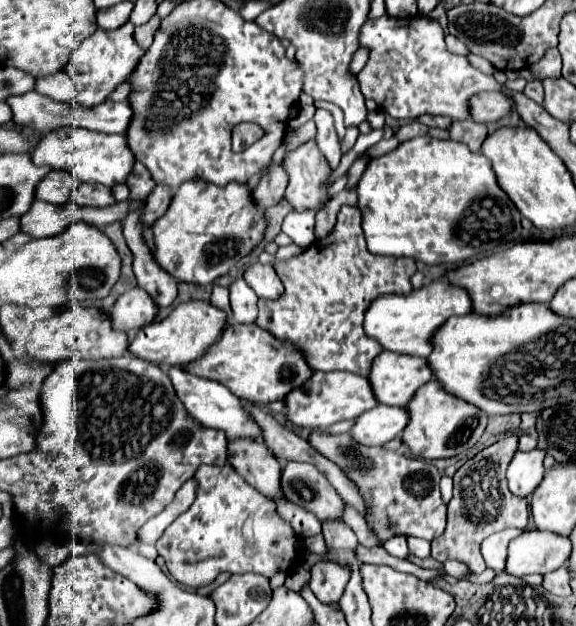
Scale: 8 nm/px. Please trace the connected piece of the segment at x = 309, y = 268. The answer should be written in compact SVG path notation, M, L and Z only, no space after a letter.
M343 206L337 224L333 232L325 238L317 238L305 252L301 252L295 258L279 260L275 262L275 270L285 286L283 296L277 300L265 300L259 298L259 316L255 324L267 332L271 332L277 340L289 342L295 348L299 348L305 356L305 362L311 370L331 372L331 370L345 370L355 372L359 376L367 376L371 368L371 360L381 352L379 344L375 340L369 340L363 332L363 314L371 300L379 294L407 294L413 290L411 276L415 274L415 260L409 260L405 256L379 256L371 254L365 246L363 230L361 230L361 210L355 206Z

